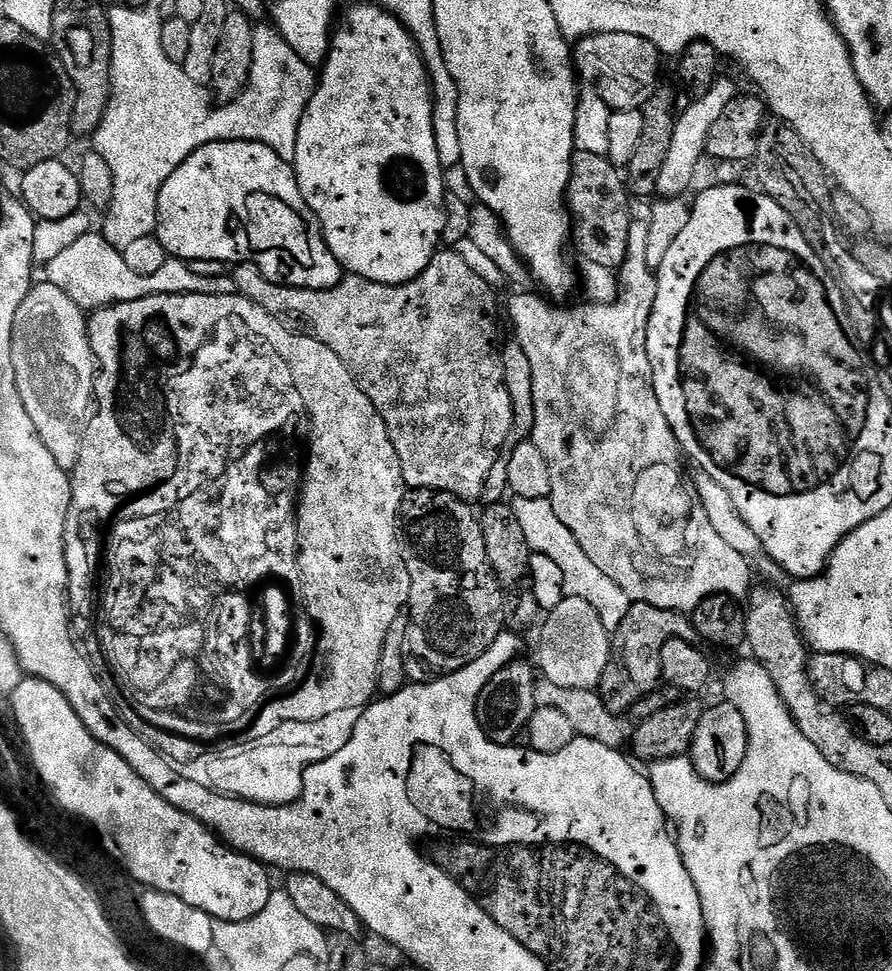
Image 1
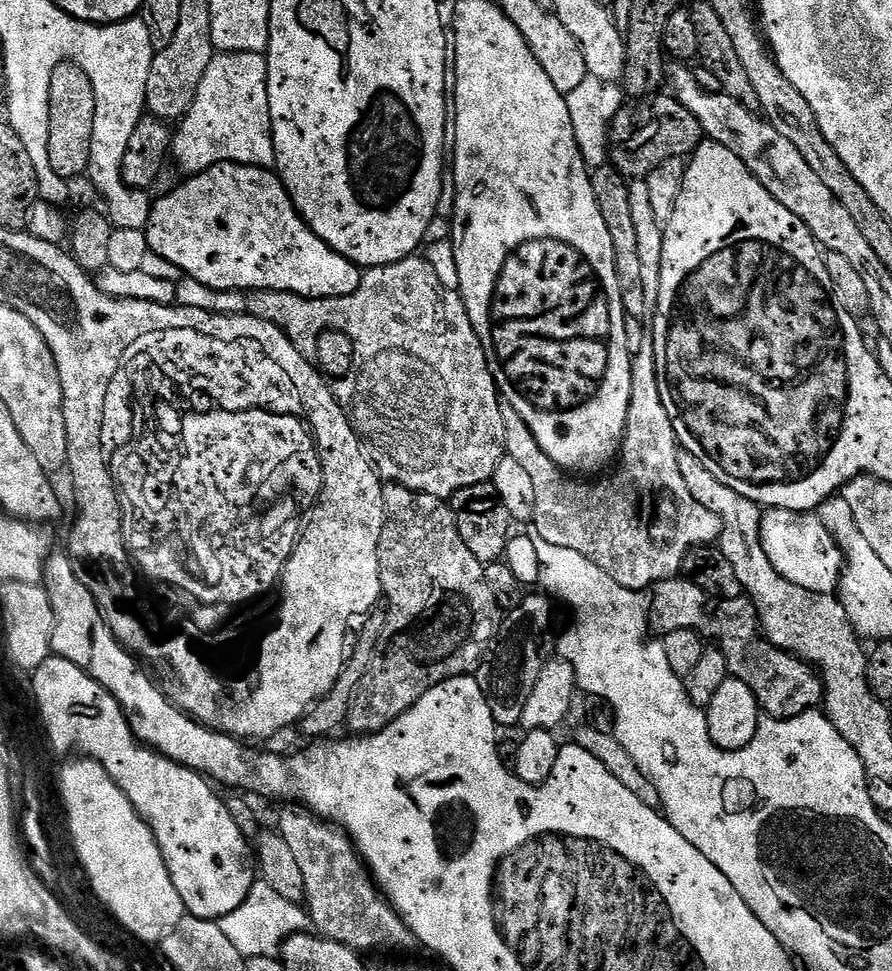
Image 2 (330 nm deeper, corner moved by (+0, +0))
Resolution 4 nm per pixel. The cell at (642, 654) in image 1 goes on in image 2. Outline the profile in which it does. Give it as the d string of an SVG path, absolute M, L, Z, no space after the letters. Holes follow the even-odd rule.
M677 574L655 584L648 605L648 627L660 638L674 630L694 630L705 641L718 642L726 658L729 677L746 682L746 686L754 690L754 698L765 717L789 720L809 710L819 709L824 703L824 681L819 671L791 652L776 648L764 637L756 605L747 595L720 600L706 594L702 586Z

